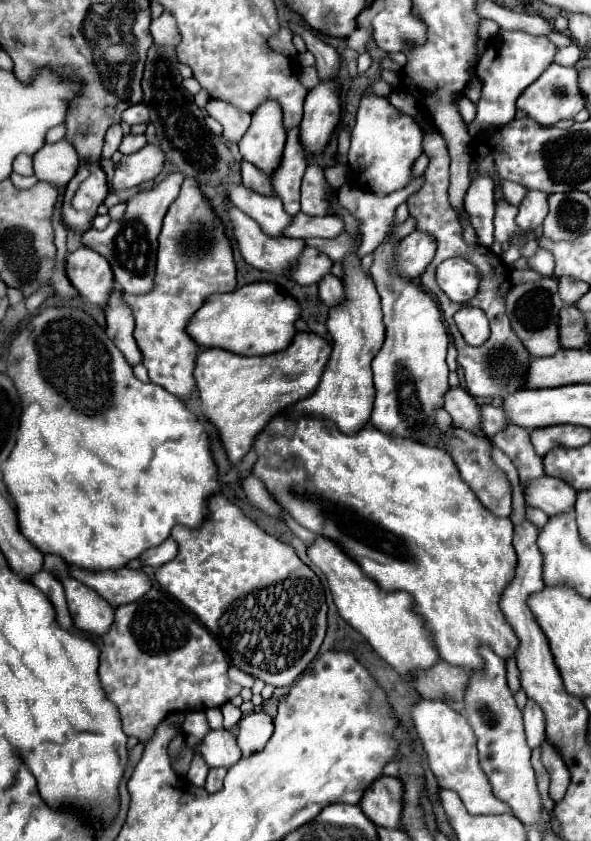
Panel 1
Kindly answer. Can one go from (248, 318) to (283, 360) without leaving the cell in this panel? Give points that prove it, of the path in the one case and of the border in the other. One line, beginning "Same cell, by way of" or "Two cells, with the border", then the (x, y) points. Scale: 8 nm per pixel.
Two cells, with the border (200, 349), (220, 348), (241, 356), (271, 355), (288, 347), (289, 342), (292, 342), (297, 332)

